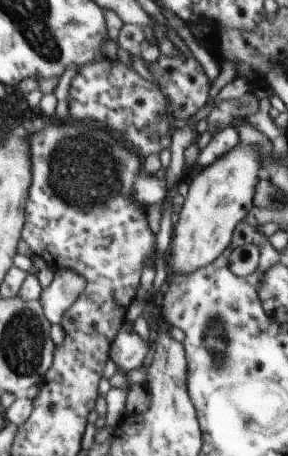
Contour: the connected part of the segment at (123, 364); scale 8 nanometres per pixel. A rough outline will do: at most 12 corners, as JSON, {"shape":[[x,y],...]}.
{"shape":[[131,323],[117,330],[108,357],[125,373],[142,368],[147,342]]}

